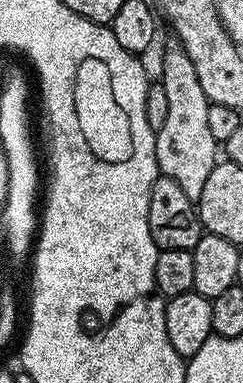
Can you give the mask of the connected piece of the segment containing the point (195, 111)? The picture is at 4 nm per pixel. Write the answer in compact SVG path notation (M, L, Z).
M173 47L164 57L164 77L166 87L166 123L162 123L156 134L156 162L163 176L174 179L178 187L194 202L199 202L202 187L206 187L206 178L218 160L218 143L210 135L208 119L209 100L202 83L198 83L198 71L186 51Z

